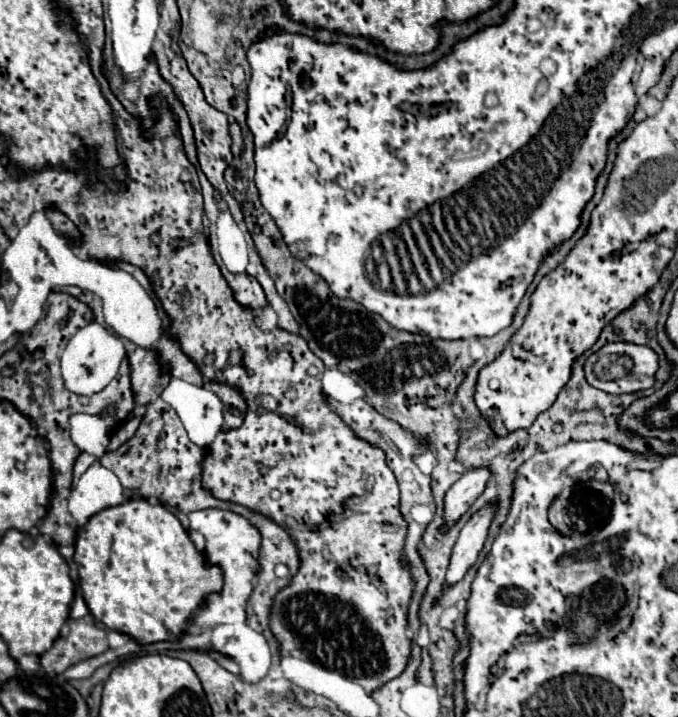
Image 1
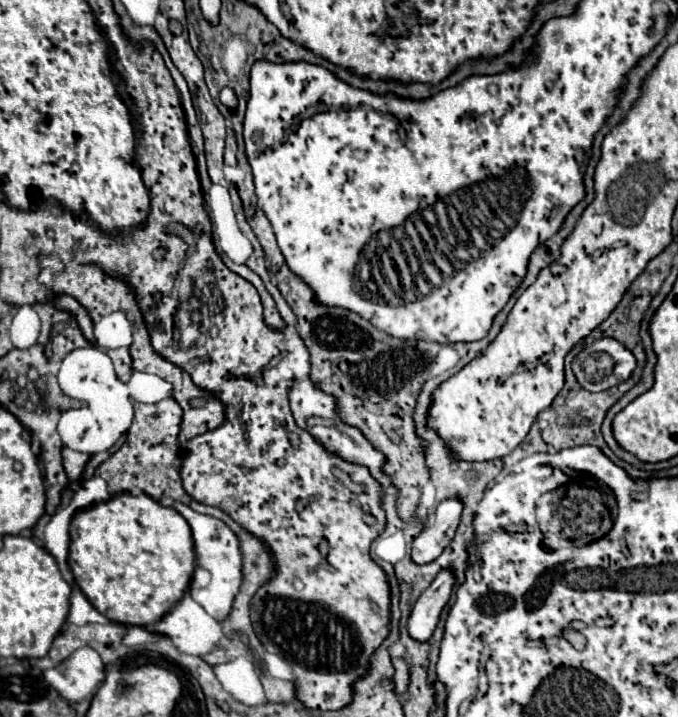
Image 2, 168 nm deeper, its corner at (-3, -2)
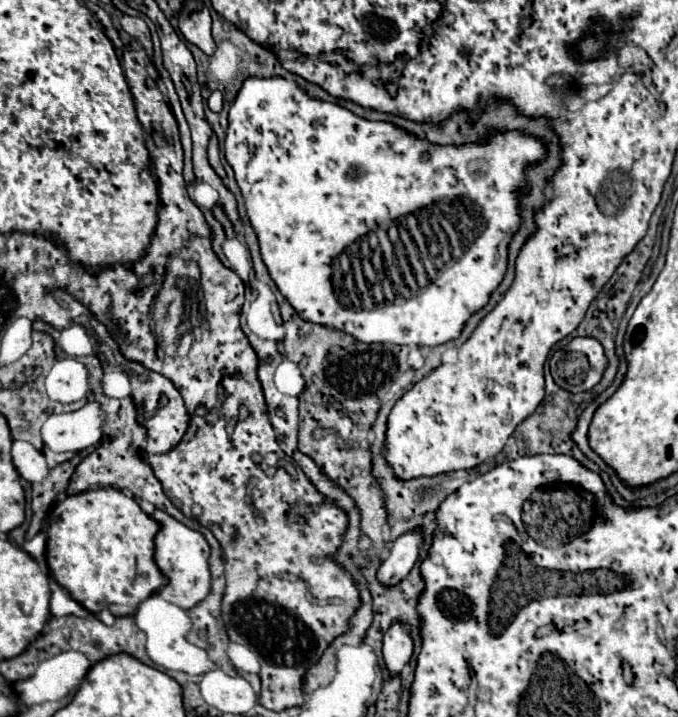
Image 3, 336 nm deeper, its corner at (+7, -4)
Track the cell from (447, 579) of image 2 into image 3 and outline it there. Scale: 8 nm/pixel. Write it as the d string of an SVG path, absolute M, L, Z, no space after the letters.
M393 624L383 638L383 660L391 676L397 676L413 654L413 640L403 624Z

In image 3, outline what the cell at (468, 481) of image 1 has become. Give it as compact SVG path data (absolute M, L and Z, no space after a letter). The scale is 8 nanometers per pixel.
M419 532L399 536L391 544L389 556L381 562L381 566L377 570L377 580L383 586L395 586L403 578L407 578L407 574L411 572L411 568L415 566L417 558L419 558L421 542L423 542L423 536Z

